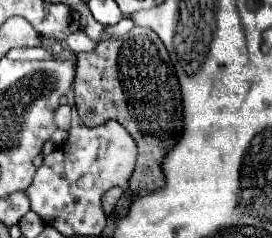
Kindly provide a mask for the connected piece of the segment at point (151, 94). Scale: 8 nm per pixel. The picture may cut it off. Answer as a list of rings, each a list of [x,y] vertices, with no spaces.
[[[134,27],[120,39],[104,39],[94,51],[78,53],[74,93],[78,115],[86,127],[116,119],[136,141],[138,161],[128,183],[130,191],[136,195],[140,189],[154,191],[162,187],[164,175],[160,163],[166,151],[178,141],[182,105],[178,79],[160,37],[152,29]]]

